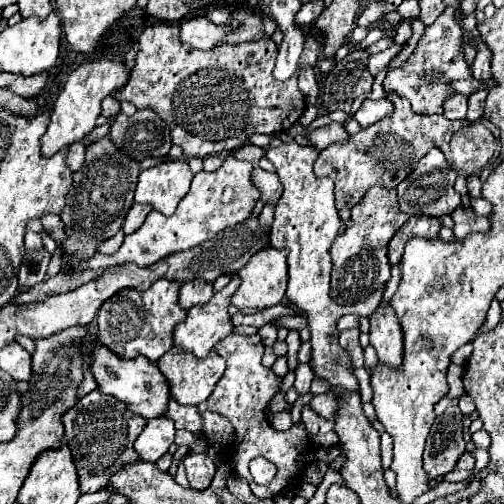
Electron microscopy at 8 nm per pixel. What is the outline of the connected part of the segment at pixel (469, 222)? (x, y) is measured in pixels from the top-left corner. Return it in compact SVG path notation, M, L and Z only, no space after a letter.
M459 207L451 215L455 221L453 233L457 239L465 239L471 233L487 233L491 229L491 223L487 217L475 217L471 207Z

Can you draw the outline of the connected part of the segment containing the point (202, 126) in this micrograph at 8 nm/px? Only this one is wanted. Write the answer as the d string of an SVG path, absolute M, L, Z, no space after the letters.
M157 23L145 27L137 43L139 53L135 57L131 77L127 85L117 89L113 95L119 101L131 101L137 109L153 109L169 125L173 143L183 149L183 155L187 159L223 155L249 143L249 137L255 133L281 133L281 129L287 131L291 125L295 125L307 107L305 95L297 87L297 75L303 67L317 67L321 55L319 35L307 35L295 75L287 81L279 81L273 77L273 65L279 47L271 37L263 37L261 41L253 43L219 45L211 51L201 51L181 43L177 23Z

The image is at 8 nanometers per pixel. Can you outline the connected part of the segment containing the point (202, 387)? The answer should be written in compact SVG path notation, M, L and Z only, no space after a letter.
M171 349L157 361L157 365L169 383L171 397L181 405L197 405L207 401L215 383L223 375L223 357L215 351L203 359L197 359L191 357L191 353Z

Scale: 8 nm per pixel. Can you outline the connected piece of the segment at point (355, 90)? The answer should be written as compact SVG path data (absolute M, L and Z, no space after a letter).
M353 51L343 57L327 75L321 87L321 101L327 111L351 113L353 99L371 91L373 77L367 69L367 51Z

